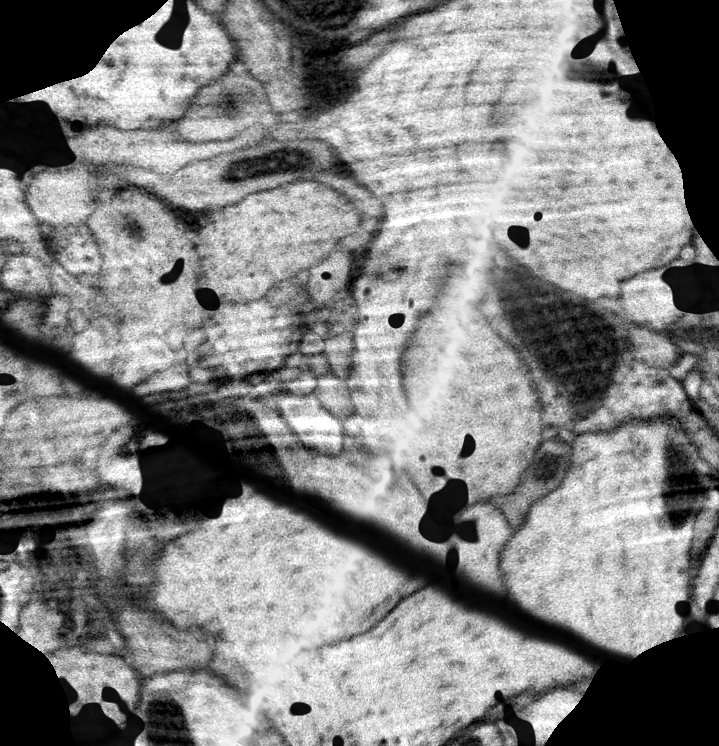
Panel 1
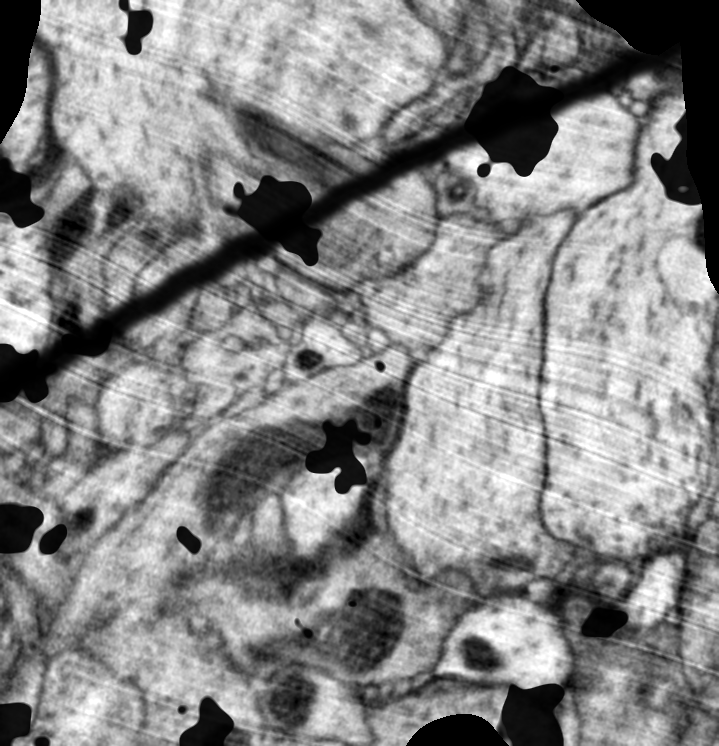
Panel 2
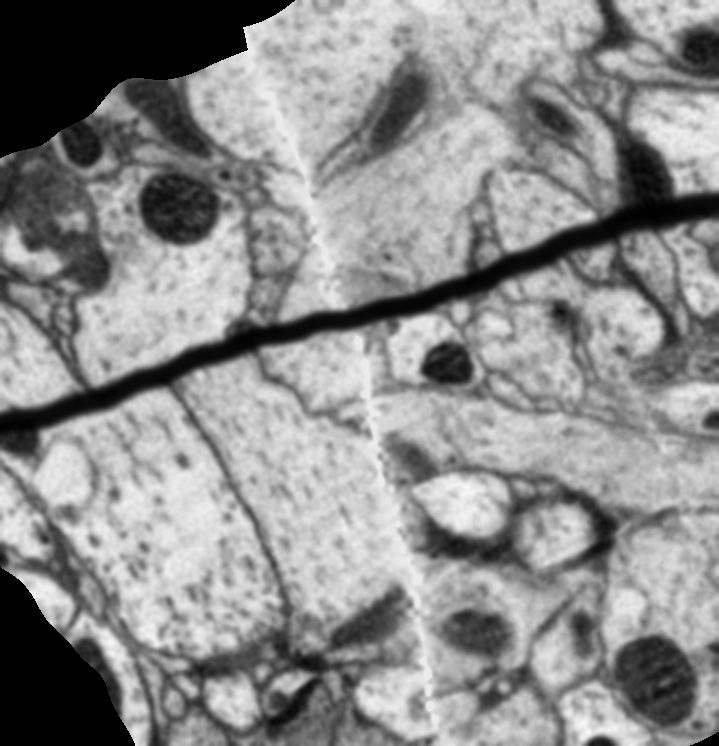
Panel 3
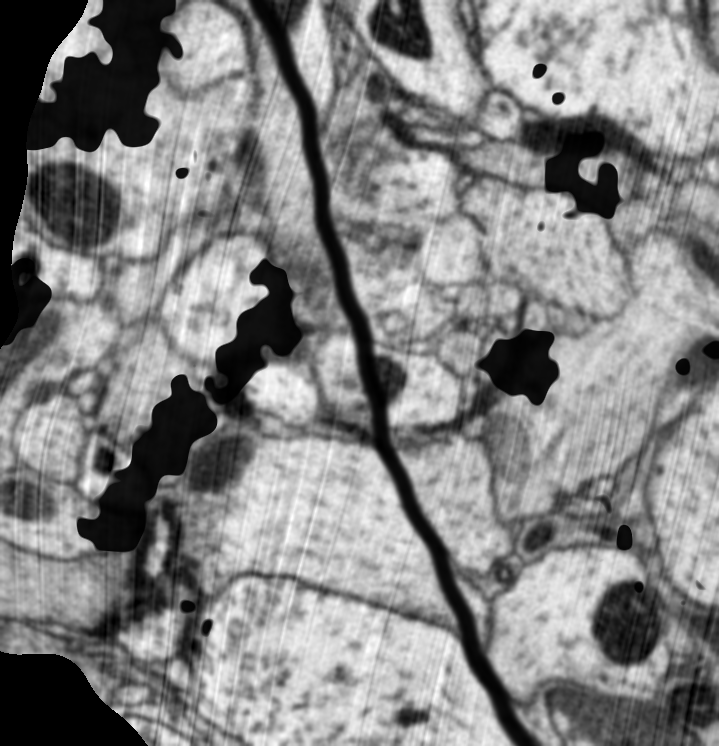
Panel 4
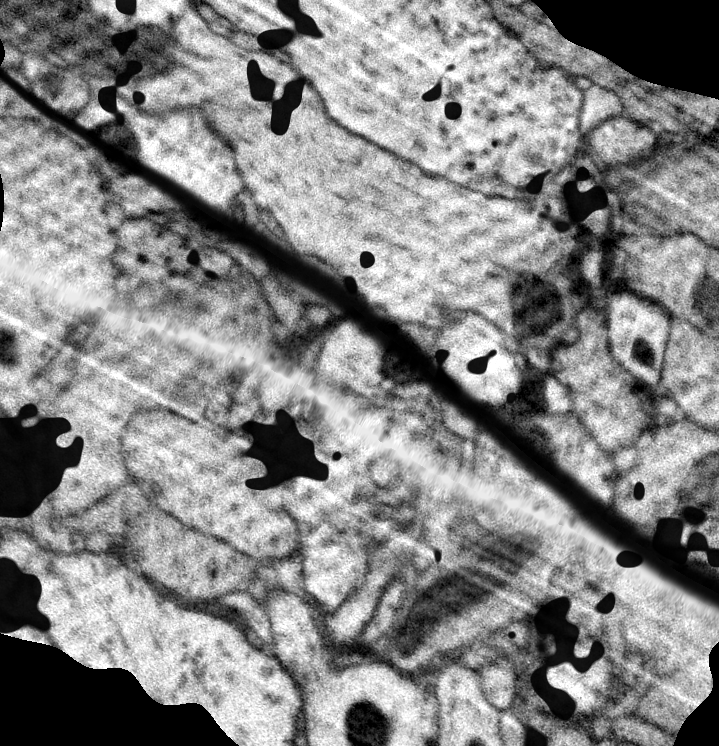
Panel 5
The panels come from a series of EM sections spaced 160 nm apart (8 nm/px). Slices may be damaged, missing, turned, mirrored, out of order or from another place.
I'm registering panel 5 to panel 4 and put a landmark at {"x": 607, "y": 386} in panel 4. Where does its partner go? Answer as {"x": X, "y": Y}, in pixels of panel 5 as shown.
{"x": 161, "y": 351}

